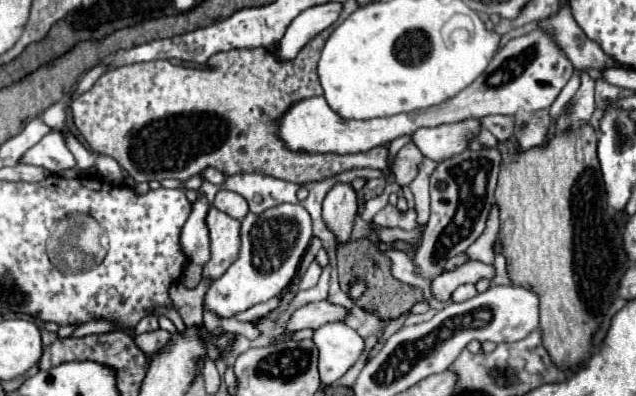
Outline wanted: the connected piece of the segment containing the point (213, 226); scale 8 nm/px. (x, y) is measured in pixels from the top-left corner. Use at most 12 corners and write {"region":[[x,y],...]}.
{"region":[[211,207],[211,259],[203,279],[217,281],[239,255],[241,223]]}

